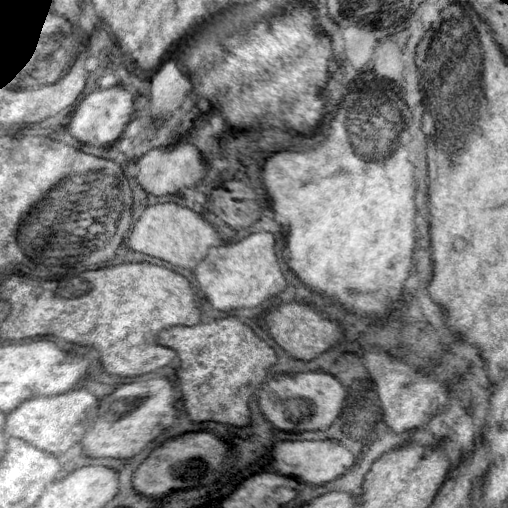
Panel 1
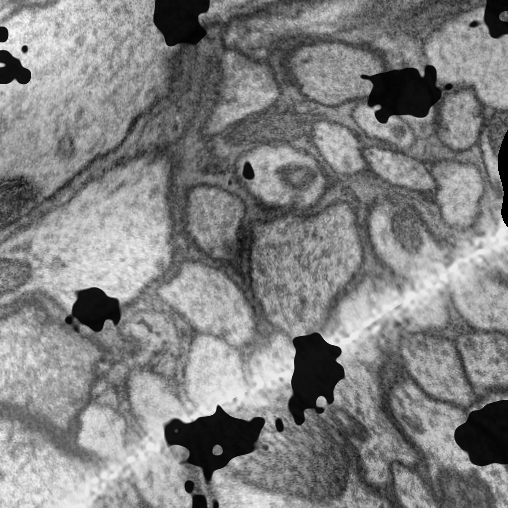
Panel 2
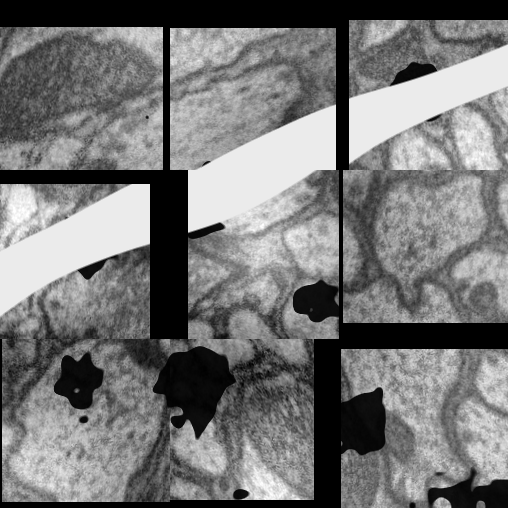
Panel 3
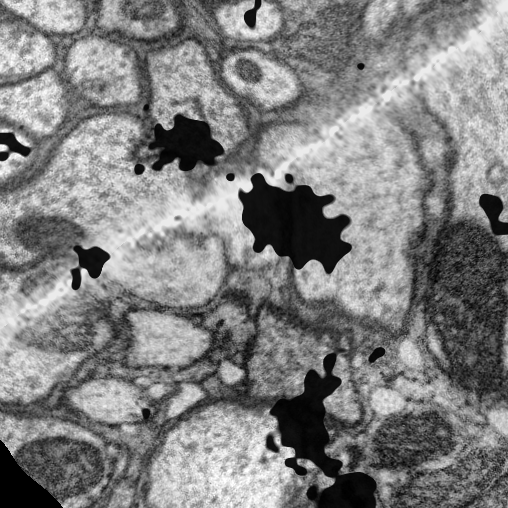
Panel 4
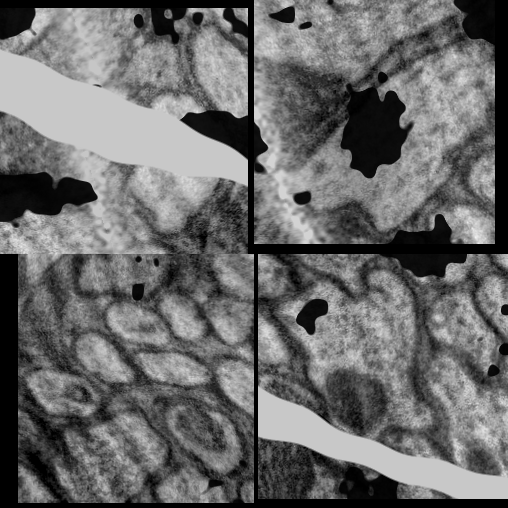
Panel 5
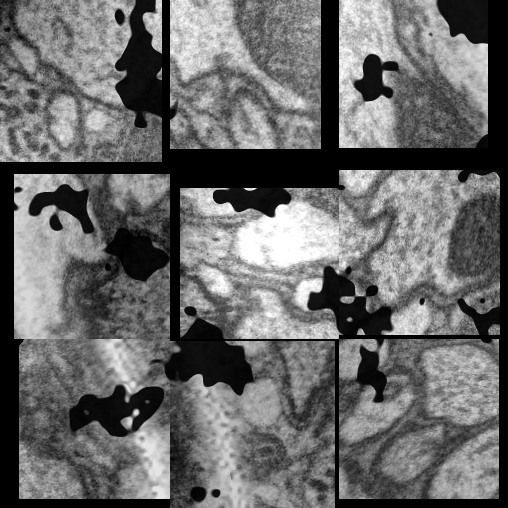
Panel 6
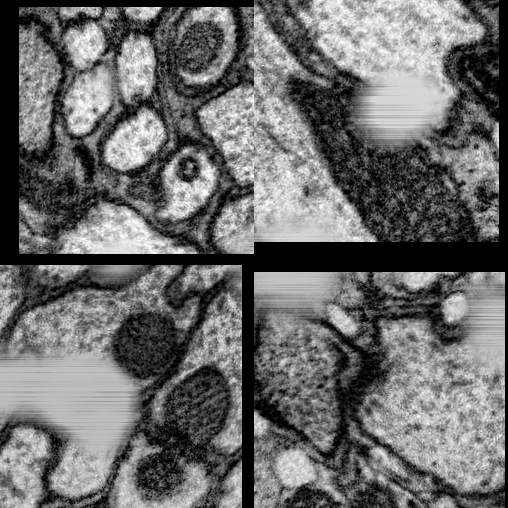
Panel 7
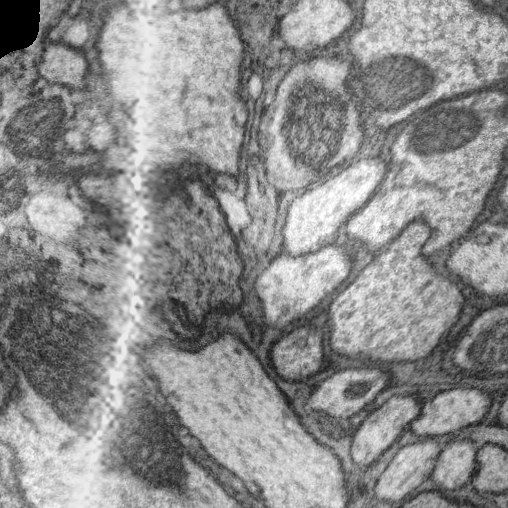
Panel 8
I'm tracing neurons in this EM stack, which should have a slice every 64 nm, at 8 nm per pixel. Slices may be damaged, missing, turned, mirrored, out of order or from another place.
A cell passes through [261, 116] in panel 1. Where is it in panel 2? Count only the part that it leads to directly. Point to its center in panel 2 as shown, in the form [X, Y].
[40, 368]

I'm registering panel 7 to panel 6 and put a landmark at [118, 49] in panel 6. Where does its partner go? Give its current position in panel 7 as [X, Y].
[488, 438]

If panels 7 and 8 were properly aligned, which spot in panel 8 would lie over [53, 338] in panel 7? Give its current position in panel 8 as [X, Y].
[436, 204]

